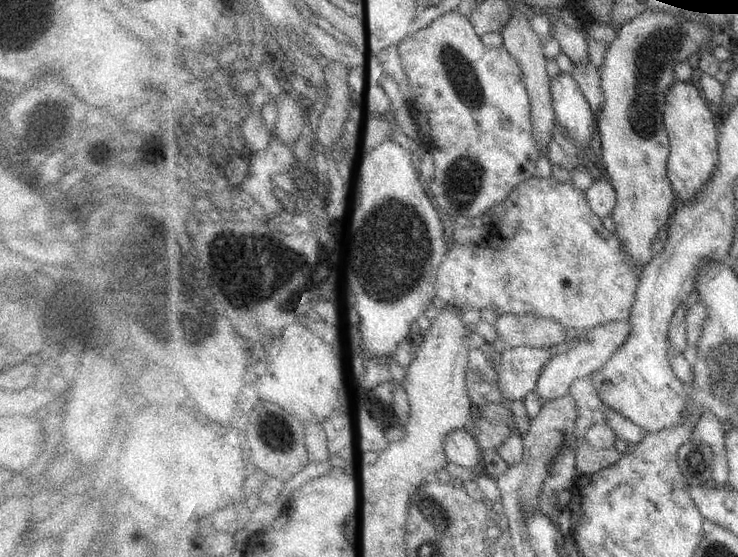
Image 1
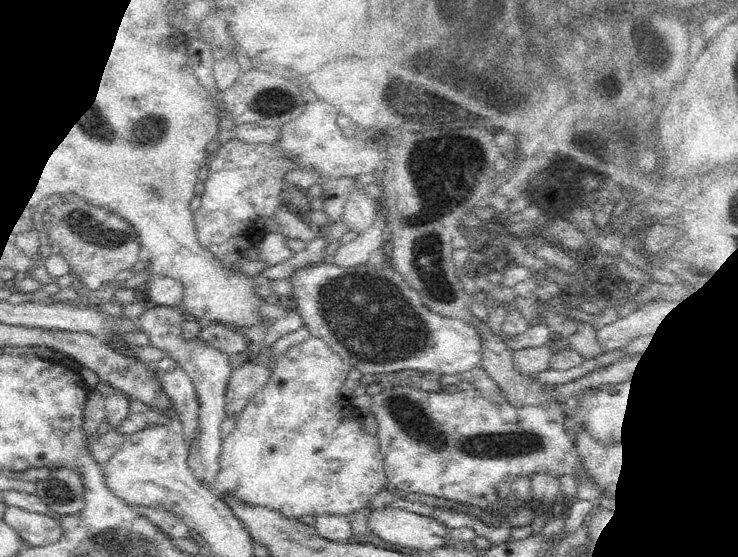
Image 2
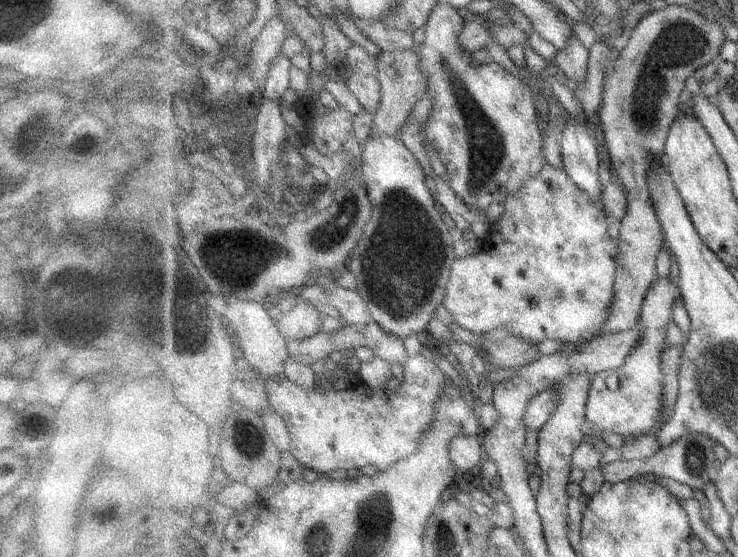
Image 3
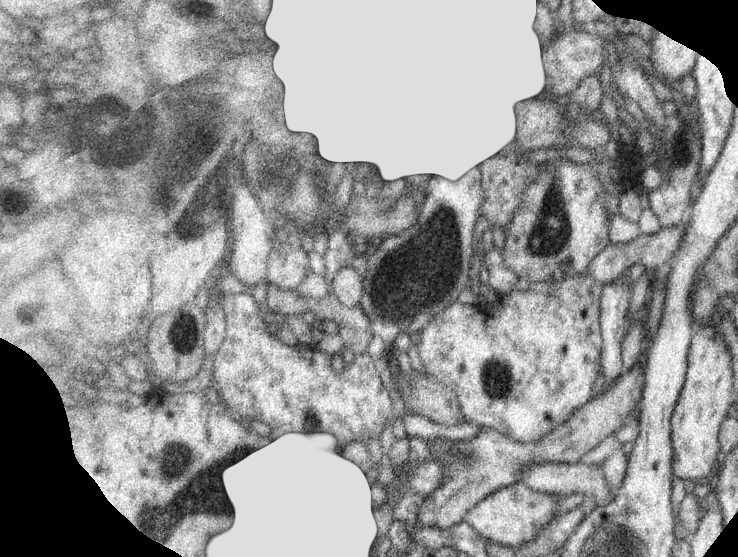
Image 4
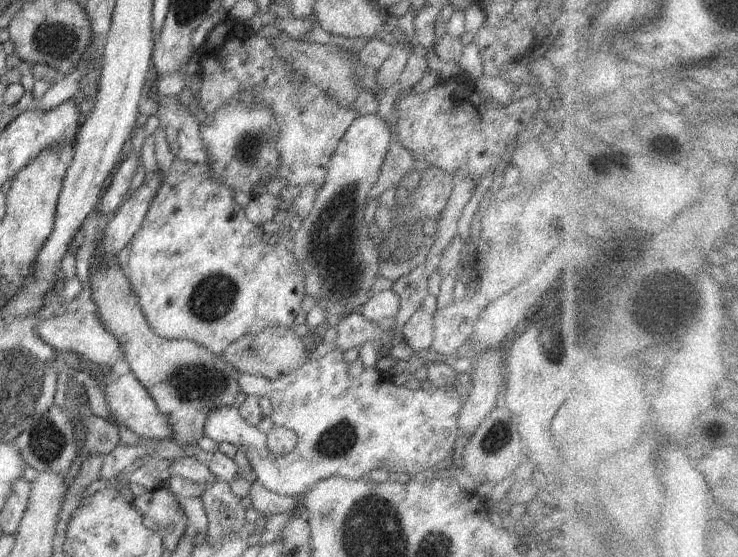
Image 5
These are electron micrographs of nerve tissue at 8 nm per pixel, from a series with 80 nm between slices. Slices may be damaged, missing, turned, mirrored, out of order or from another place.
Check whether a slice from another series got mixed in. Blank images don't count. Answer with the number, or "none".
none

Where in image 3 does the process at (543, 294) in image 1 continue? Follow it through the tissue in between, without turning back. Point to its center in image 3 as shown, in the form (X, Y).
(547, 271)

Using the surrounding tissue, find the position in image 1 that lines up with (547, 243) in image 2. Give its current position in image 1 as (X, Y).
(268, 143)

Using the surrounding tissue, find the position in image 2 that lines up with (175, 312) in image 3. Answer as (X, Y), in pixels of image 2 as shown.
(422, 89)

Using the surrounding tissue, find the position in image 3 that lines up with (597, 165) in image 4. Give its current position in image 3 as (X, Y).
(487, 64)

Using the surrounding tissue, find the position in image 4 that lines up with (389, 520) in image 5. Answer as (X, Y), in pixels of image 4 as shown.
(222, 460)

